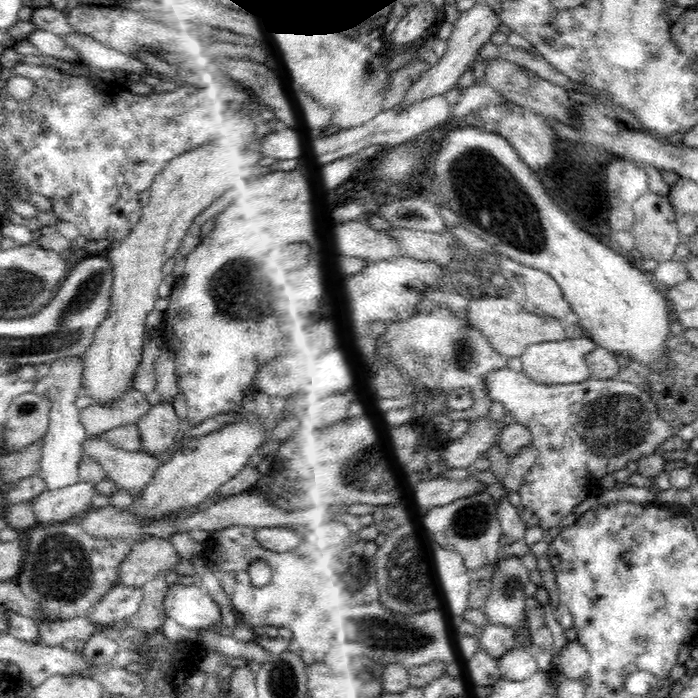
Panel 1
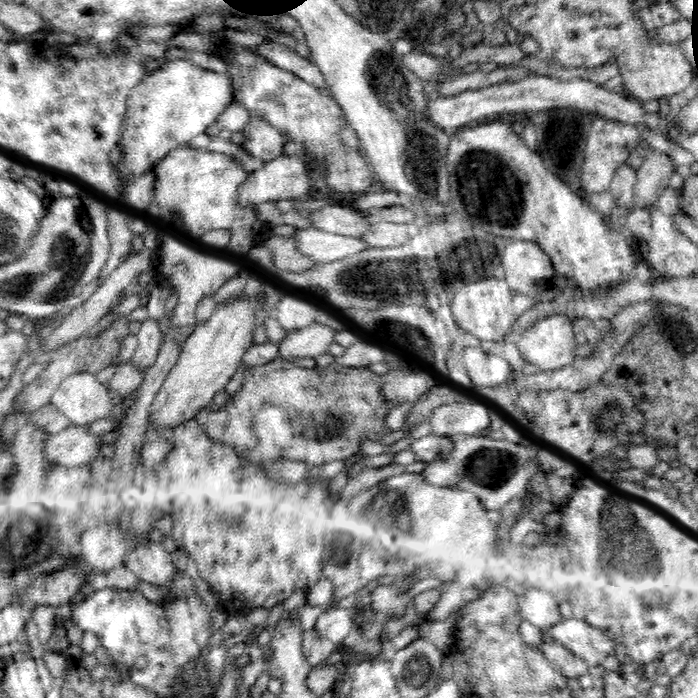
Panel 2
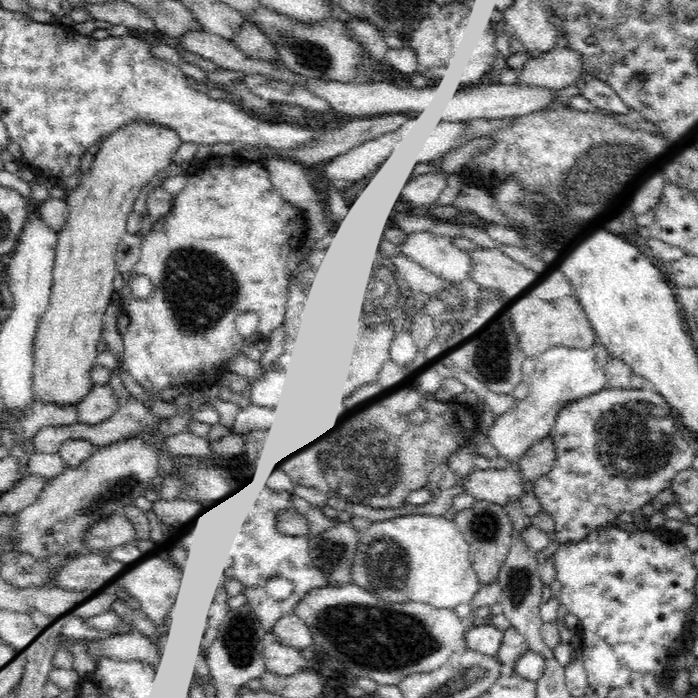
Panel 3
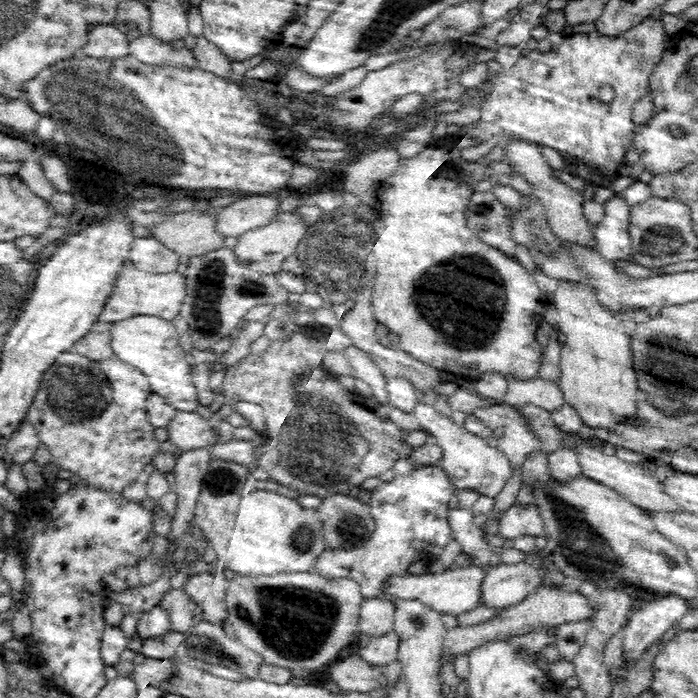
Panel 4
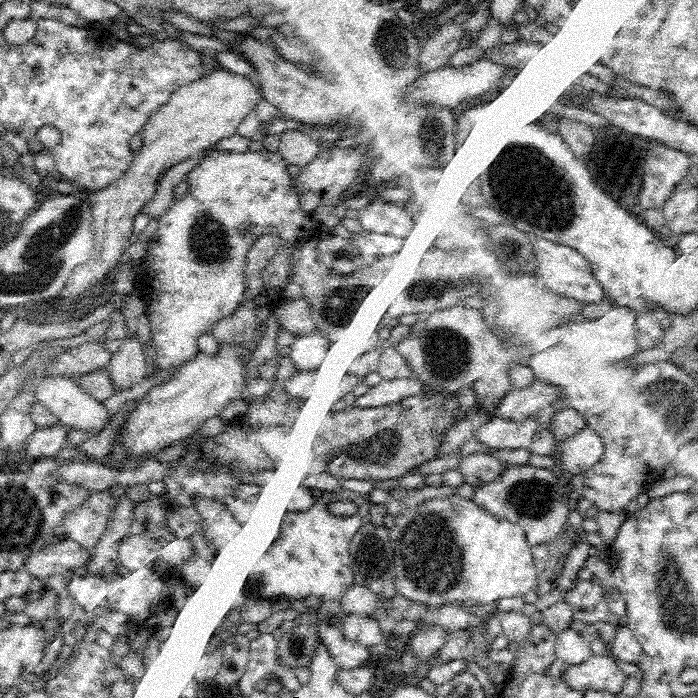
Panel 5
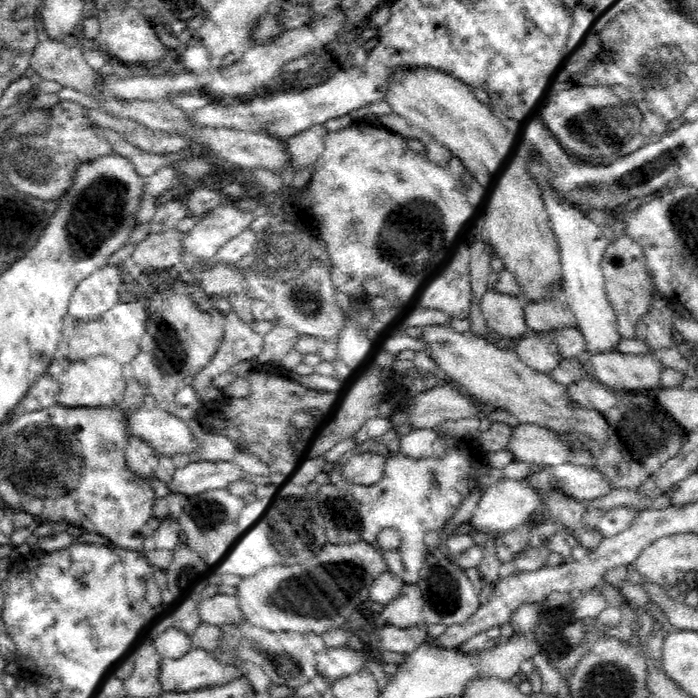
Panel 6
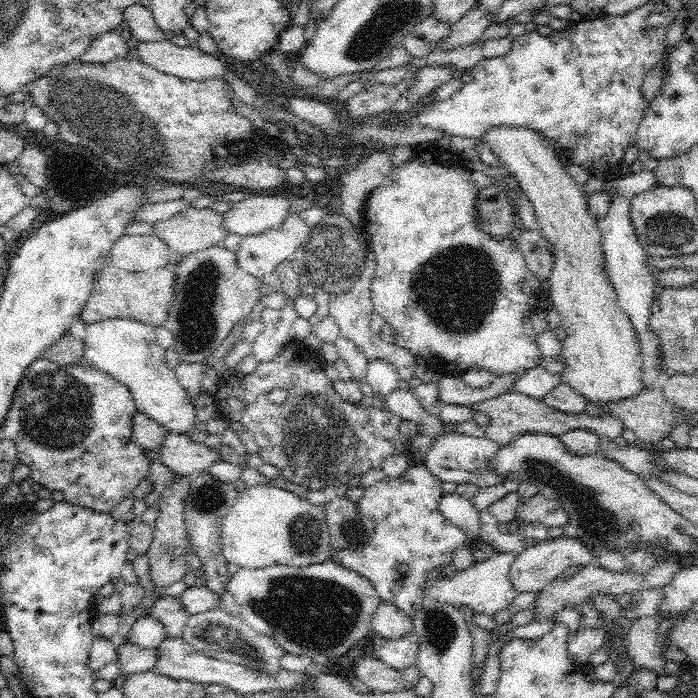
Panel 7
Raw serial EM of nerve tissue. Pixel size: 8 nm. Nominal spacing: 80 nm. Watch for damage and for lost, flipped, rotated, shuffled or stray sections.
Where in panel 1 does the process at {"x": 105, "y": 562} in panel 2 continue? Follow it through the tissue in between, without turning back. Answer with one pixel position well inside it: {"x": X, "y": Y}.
{"x": 148, "y": 557}

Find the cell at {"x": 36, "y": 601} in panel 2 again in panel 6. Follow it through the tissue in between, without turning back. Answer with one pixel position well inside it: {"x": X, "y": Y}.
{"x": 586, "y": 482}

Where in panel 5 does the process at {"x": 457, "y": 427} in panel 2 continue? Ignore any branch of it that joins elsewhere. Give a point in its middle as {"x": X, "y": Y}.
{"x": 499, "y": 434}

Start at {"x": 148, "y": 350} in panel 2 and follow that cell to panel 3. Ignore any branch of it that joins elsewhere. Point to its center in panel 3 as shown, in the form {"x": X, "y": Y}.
{"x": 100, "y": 403}

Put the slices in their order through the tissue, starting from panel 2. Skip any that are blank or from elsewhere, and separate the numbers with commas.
2, 5, 1, 6, 3, 7, 4

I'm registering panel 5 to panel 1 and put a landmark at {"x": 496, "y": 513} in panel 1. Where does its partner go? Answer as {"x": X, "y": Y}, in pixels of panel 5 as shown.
{"x": 554, "y": 497}

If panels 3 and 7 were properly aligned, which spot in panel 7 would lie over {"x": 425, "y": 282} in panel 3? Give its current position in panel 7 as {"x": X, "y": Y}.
{"x": 284, "y": 243}

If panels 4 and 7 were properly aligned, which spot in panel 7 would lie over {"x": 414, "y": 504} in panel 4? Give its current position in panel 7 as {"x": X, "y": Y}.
{"x": 407, "y": 500}

